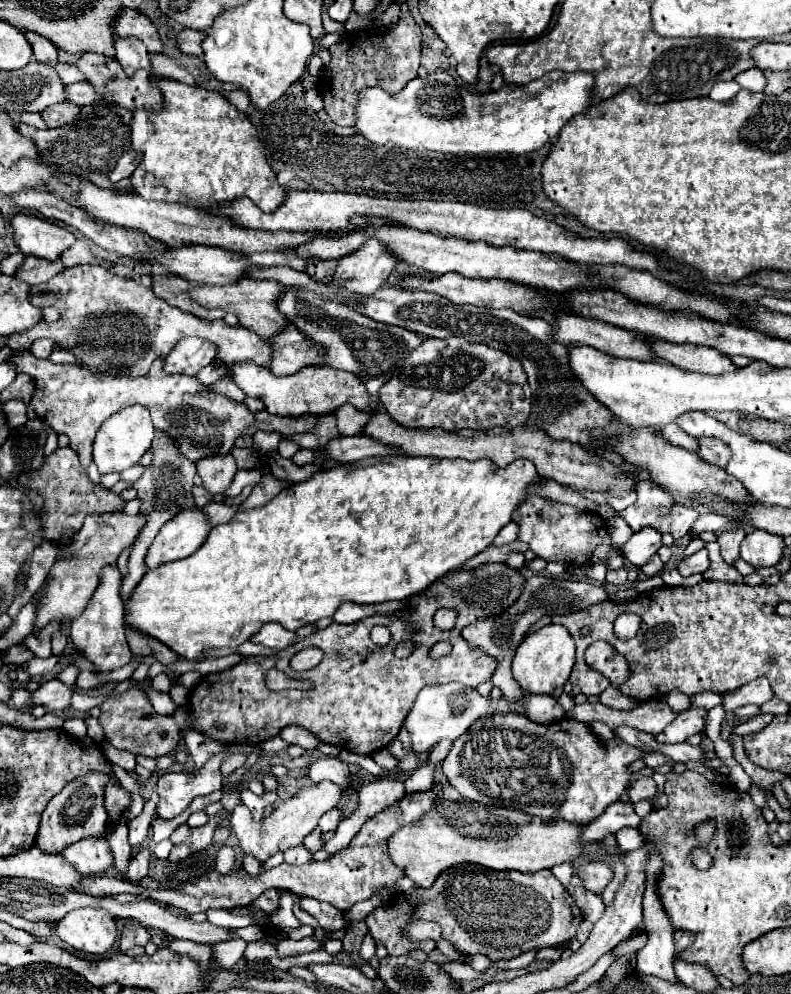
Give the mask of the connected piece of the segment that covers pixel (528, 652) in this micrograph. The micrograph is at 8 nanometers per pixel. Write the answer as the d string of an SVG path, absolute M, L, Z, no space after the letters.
M550 623L540 631L524 637L512 661L512 675L526 693L552 695L556 687L564 687L568 683L572 667L574 667L574 641L570 633L562 629L562 625Z

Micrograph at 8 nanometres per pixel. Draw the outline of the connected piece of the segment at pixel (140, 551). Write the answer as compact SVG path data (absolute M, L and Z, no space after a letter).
M158 431L154 441L152 441L152 463L144 469L142 477L134 483L134 489L138 491L138 499L140 499L140 515L146 517L146 525L142 527L134 547L132 547L132 553L130 553L130 559L128 559L128 573L124 577L124 585L122 585L122 601L130 601L136 585L140 583L140 579L144 577L146 573L146 565L144 565L144 555L148 551L148 547L152 545L154 537L158 535L160 527L164 523L168 523L170 519L174 519L180 511L186 511L186 509L198 509L198 505L194 503L194 495L192 495L192 489L196 485L196 477L198 477L198 471L196 471L196 465L194 461L186 459L182 453L180 453L180 447L178 443L168 437L166 433Z

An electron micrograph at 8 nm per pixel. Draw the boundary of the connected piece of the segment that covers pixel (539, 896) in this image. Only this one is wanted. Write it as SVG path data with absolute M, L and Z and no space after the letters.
M472 863L444 869L430 889L414 887L408 893L400 893L398 901L374 909L364 921L368 935L376 945L384 945L392 957L404 955L410 949L428 951L428 941L412 943L400 937L400 929L408 919L436 921L442 927L442 939L450 941L466 955L482 953L490 961L510 961L530 949L560 947L576 935L582 921L576 903L564 893L564 887L550 871L494 871Z

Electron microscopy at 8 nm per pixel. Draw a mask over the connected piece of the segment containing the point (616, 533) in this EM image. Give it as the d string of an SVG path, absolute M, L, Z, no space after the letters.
M616 515L616 517L612 517L608 521L608 531L612 533L612 539L616 541L616 547L620 547L622 543L626 543L628 537L632 535L632 529L628 529L628 523L620 515Z

